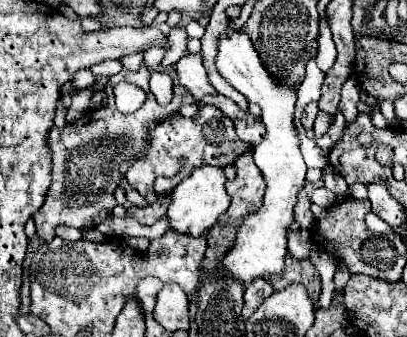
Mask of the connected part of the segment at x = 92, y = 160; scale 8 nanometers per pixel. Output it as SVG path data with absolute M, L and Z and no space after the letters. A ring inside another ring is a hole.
M175 66L171 68L163 68L161 72L167 72L173 78L173 100L167 106L159 106L155 96L149 90L149 70L141 68L137 74L123 68L119 74L111 76L107 82L107 106L103 108L93 108L87 110L79 120L63 126L63 128L51 128L49 132L49 146L51 146L51 158L53 158L53 184L47 190L47 198L45 204L41 206L41 210L33 216L35 226L37 226L37 234L45 240L51 242L55 238L55 226L65 224L65 226L73 226L79 230L87 230L93 228L95 224L103 222L111 210L115 208L115 188L119 186L119 182L125 178L125 172L131 168L131 164L139 158L145 156L145 148L149 146L149 136L151 136L151 126L155 126L157 122L167 120L173 114L179 114L179 108L183 104L197 104L197 106L205 106L211 104L215 108L219 108L227 118L233 118L235 130L239 134L239 138L247 144L257 144L261 142L263 134L265 134L265 126L261 120L253 118L249 112L241 112L239 106L217 94L217 96L205 96L203 100L195 100L191 96L191 92L187 88L181 86L181 82L177 80L177 72ZM121 80L133 82L139 88L143 88L147 92L147 100L145 104L133 112L133 114L121 114L115 108L115 100L113 100L113 86ZM107 136L107 138L105 138ZM105 138L105 140L103 140ZM113 138L121 140L127 138L125 144L115 144Z

